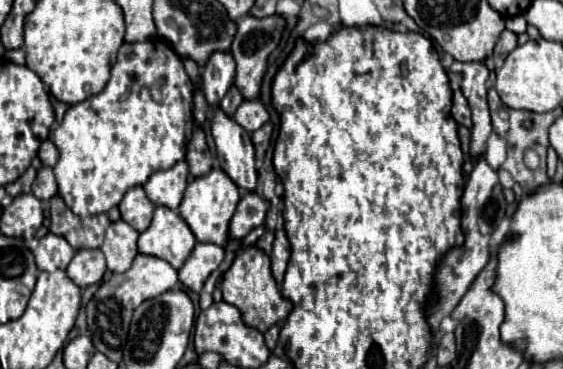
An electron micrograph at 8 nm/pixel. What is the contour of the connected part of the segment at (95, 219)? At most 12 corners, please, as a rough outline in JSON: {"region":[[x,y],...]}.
{"region":[[61,195],[49,199],[49,231],[75,251],[101,247],[105,213],[81,219]]}

